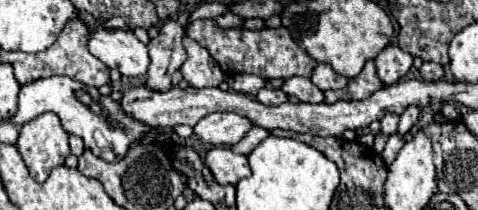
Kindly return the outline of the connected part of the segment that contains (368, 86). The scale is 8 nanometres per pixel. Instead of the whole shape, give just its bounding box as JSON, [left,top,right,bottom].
[326,63,382,103]

